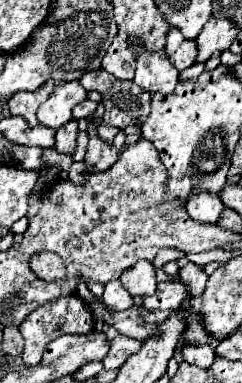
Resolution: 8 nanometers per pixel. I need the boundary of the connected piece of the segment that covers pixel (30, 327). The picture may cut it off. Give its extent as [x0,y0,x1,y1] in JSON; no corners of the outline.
[19,295,93,365]

